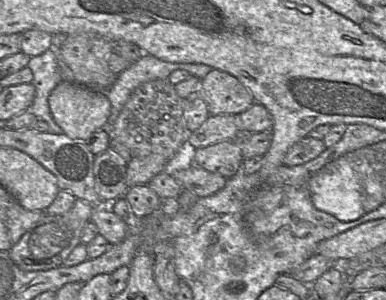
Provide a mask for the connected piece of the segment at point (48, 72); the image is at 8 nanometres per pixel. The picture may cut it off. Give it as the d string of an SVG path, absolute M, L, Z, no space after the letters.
M49 49L41 55L31 57L27 66L33 72L31 83L35 87L35 97L28 110L48 124L48 133L64 134L64 131L54 121L48 103L50 93L63 81L56 54Z

